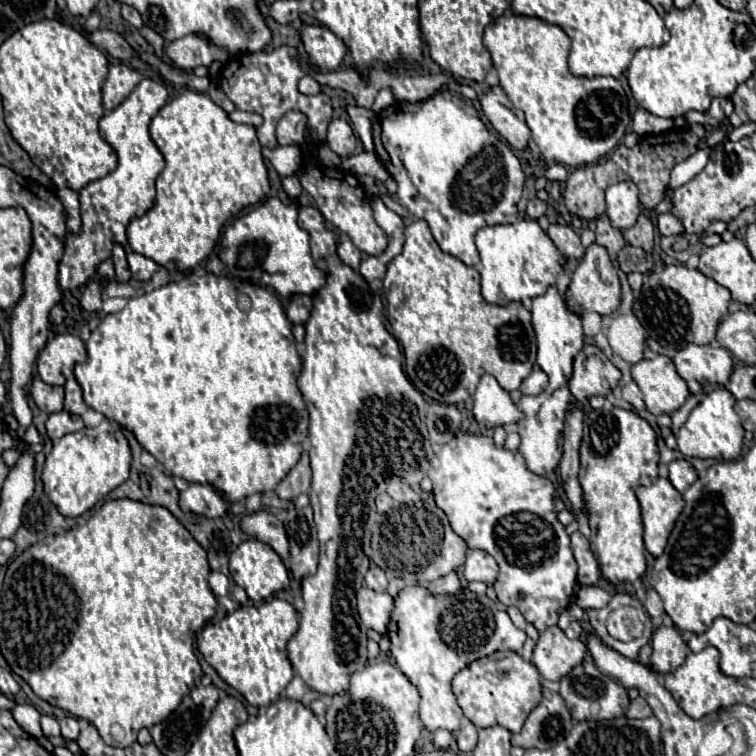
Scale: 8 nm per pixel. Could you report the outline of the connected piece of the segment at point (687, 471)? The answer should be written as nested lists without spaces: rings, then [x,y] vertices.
[[[676,459],[676,461],[672,461],[670,465],[670,481],[672,481],[672,485],[680,491],[680,493],[684,493],[696,479],[698,479],[698,473],[696,473],[696,469],[692,467],[692,463],[688,463],[686,459]]]

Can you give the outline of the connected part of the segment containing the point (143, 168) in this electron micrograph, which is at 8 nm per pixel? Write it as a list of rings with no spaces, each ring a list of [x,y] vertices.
[[[144,79],[128,95],[128,99],[120,103],[120,107],[108,111],[100,119],[100,135],[114,147],[118,155],[118,167],[116,171],[108,173],[104,179],[98,179],[80,191],[82,231],[80,233],[68,231],[64,237],[64,255],[58,265],[60,289],[72,291],[72,289],[84,287],[96,275],[98,265],[112,257],[114,243],[120,243],[126,249],[128,265],[130,265],[134,279],[148,281],[152,273],[158,269],[158,263],[154,263],[152,259],[140,253],[134,253],[128,247],[126,227],[134,217],[146,215],[154,207],[154,201],[156,201],[154,183],[160,171],[164,169],[164,157],[150,137],[148,125],[166,101],[168,101],[166,87],[152,79]]]

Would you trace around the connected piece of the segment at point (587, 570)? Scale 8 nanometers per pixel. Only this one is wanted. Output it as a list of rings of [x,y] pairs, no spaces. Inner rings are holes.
[[[576,531],[570,536],[572,547],[572,553],[574,553],[574,559],[578,563],[578,583],[580,585],[594,585],[600,577],[600,571],[598,571],[598,563],[588,547],[588,539]]]

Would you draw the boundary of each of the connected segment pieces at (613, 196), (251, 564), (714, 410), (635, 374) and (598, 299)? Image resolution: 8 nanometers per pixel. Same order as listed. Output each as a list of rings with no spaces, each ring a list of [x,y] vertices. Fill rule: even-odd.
[[[622,181],[606,189],[606,215],[612,227],[628,229],[636,223],[640,215],[638,187],[632,181]]]
[[[246,539],[238,545],[230,555],[229,571],[234,583],[254,602],[269,599],[290,583],[282,559],[258,539]]]
[[[728,389],[708,391],[706,397],[692,409],[688,421],[678,431],[678,449],[686,457],[700,459],[735,460],[742,451],[744,429],[734,411],[734,395]]]
[[[666,355],[636,363],[632,367],[632,379],[644,393],[646,409],[652,415],[678,411],[690,395],[686,381],[680,379],[672,359]]]
[[[592,243],[586,249],[586,255],[580,261],[578,269],[574,271],[572,283],[568,285],[564,295],[566,295],[568,307],[580,315],[588,313],[588,311],[596,311],[600,315],[610,315],[612,311],[618,309],[618,305],[620,305],[620,279],[618,279],[618,273],[610,261],[608,251],[602,245]]]

